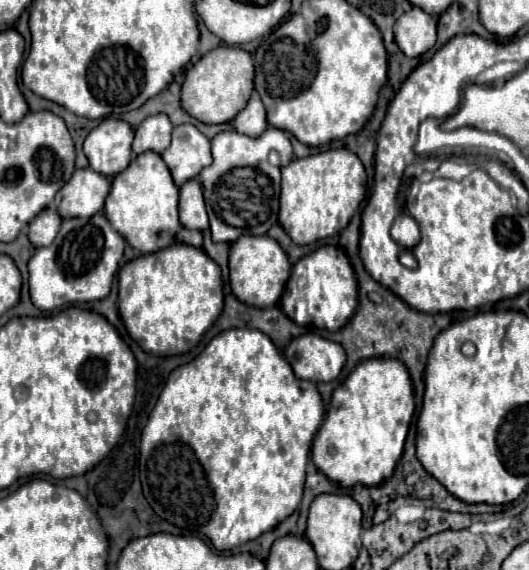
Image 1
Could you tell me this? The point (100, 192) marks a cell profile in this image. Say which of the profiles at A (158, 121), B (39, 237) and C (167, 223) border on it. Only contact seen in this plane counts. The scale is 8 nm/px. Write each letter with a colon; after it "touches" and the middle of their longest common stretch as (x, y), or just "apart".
A: apart
B: touches (58, 212)
C: touches (107, 195)

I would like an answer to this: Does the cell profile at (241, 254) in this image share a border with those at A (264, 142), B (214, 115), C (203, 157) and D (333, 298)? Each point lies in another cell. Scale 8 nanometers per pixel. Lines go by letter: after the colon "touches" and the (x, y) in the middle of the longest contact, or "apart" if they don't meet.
A: touches (248, 235)
B: apart
C: apart
D: touches (285, 285)

